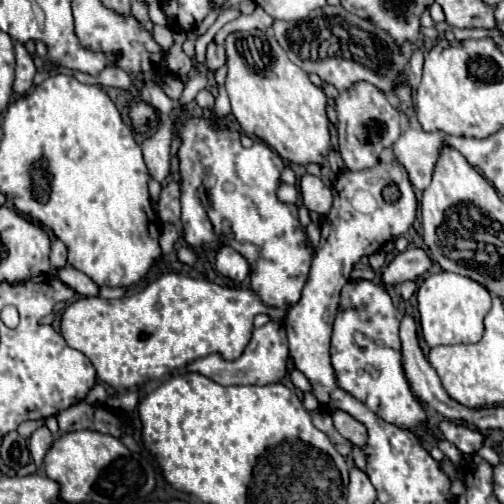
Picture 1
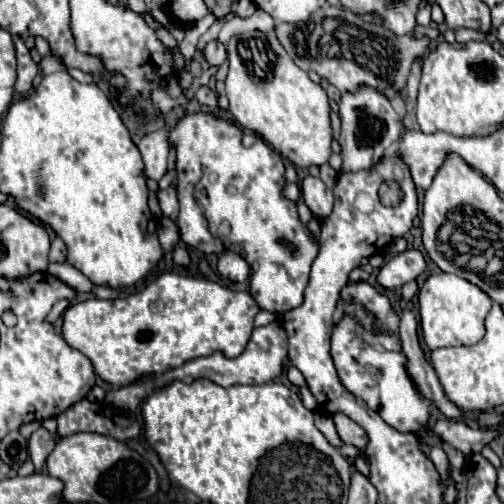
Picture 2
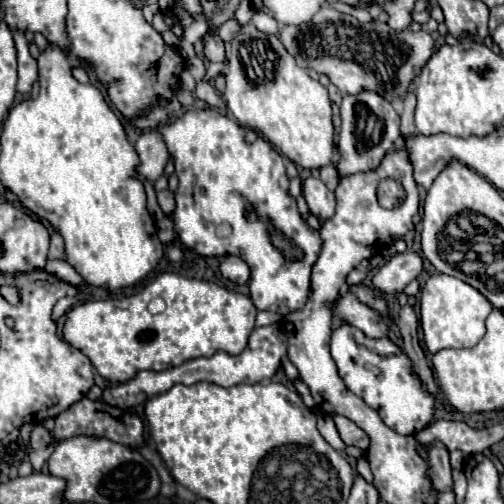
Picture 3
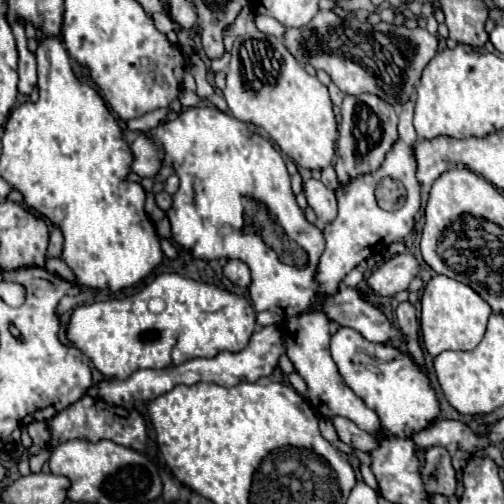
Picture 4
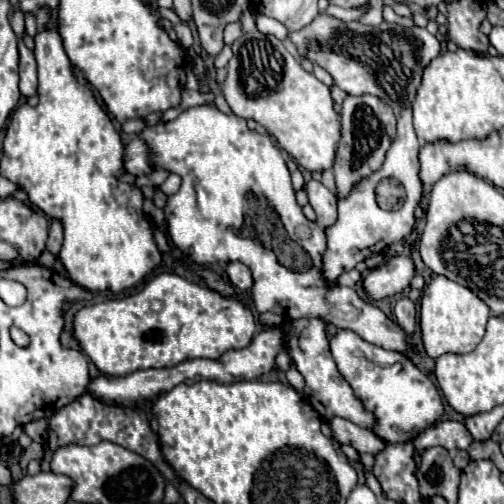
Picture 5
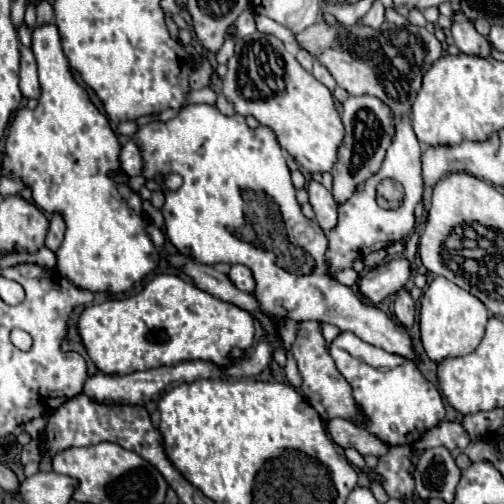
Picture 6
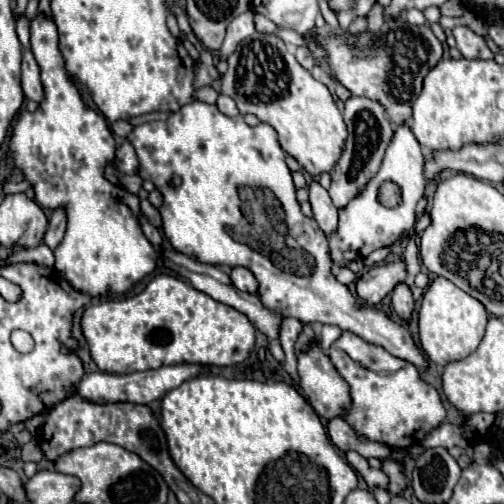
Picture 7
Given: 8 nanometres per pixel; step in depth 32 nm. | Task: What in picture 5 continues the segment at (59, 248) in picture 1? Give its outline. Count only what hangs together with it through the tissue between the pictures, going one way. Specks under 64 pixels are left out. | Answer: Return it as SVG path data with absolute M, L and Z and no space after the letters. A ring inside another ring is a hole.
M52 220L50 224L50 232L48 232L48 242L46 242L46 248L56 256L60 252L60 246L62 246L62 234L64 234L64 226L60 220Z

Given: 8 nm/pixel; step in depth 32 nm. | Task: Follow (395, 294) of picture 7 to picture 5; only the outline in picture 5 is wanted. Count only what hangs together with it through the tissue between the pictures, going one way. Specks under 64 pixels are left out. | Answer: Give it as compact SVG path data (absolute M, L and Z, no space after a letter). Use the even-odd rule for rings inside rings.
M408 296L400 298L396 302L394 316L396 316L396 322L404 328L406 334L414 332L414 326L416 326L416 308L414 308L414 302Z

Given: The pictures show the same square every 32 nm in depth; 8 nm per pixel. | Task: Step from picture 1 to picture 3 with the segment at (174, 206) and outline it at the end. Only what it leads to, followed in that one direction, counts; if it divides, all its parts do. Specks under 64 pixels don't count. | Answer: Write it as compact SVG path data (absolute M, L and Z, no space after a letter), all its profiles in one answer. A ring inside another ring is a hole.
M162 190L158 192L158 204L164 210L164 214L170 214L174 208L174 194L170 190Z

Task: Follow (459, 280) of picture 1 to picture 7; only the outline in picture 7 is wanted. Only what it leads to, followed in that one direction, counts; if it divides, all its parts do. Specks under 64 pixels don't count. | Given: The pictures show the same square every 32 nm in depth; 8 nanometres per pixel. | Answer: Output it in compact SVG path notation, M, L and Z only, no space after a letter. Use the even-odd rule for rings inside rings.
M434 278L434 282L424 292L422 306L418 312L420 344L426 352L426 356L438 368L444 368L446 364L464 360L468 354L476 352L476 348L484 336L486 322L488 322L488 312L476 298L462 292L446 278Z

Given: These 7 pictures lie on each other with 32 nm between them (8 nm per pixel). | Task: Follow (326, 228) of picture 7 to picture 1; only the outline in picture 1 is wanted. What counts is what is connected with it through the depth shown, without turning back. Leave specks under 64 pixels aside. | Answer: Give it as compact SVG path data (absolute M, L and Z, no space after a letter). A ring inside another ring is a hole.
M304 174L300 180L300 194L302 202L310 212L316 212L320 216L326 216L332 208L332 192L330 188L318 178Z

